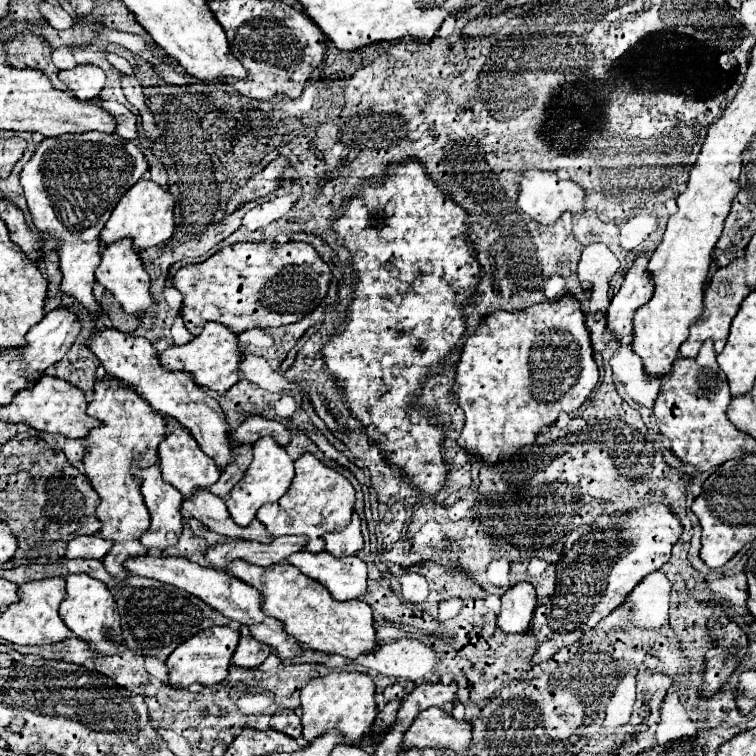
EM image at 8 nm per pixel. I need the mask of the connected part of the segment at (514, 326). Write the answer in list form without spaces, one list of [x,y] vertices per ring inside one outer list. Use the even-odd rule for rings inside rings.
[[[564,296],[560,298],[558,302],[552,302],[552,304],[536,304],[532,308],[526,308],[526,310],[520,310],[520,312],[506,312],[506,310],[496,310],[492,314],[488,314],[484,318],[484,322],[478,326],[478,330],[466,340],[464,348],[462,348],[462,356],[460,356],[460,362],[456,366],[456,384],[458,384],[458,404],[462,406],[464,414],[466,414],[466,426],[458,438],[458,446],[464,448],[468,454],[472,456],[480,456],[484,462],[488,464],[498,464],[502,460],[506,460],[508,456],[516,454],[522,446],[526,444],[534,444],[540,430],[544,426],[552,426],[558,418],[558,414],[566,412],[566,414],[574,414],[582,402],[588,398],[588,394],[594,390],[594,386],[598,384],[598,366],[594,362],[594,356],[592,356],[592,344],[590,344],[590,336],[588,336],[588,330],[584,326],[584,314],[580,310],[580,304],[576,298],[572,296]]]

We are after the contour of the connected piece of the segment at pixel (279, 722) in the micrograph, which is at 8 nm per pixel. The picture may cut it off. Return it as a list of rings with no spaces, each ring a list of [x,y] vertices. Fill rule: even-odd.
[[[282,710],[282,712],[272,714],[270,728],[284,732],[292,738],[298,738],[302,734],[302,724],[300,724],[300,718],[294,714],[294,710]]]

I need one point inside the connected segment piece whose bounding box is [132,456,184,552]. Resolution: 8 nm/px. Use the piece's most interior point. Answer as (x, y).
(163, 501)

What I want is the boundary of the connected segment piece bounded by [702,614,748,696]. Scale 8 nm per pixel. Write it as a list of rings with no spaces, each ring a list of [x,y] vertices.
[[[712,614],[708,628],[716,640],[716,656],[706,660],[706,678],[702,684],[704,696],[712,696],[722,688],[726,678],[736,670],[736,666],[740,666],[748,648],[746,634],[730,618]]]

